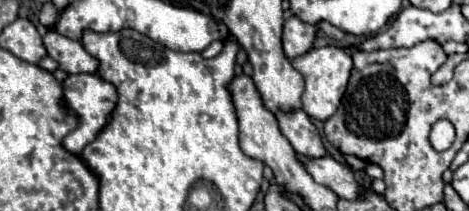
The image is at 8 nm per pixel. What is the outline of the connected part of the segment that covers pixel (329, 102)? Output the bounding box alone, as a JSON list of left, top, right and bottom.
[291,47,353,121]

